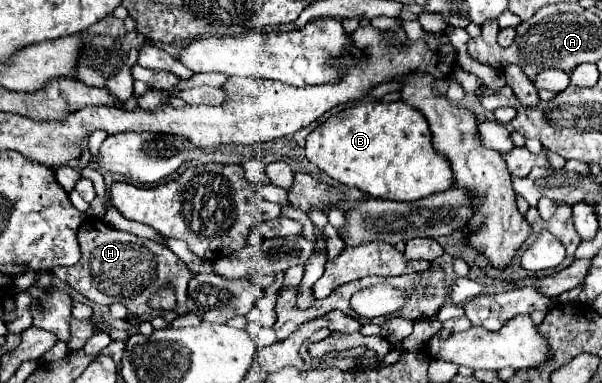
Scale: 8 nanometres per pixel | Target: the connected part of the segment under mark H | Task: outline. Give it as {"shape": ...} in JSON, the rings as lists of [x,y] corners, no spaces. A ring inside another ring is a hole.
{"shape":[[[86,219],[78,229],[78,243],[82,259],[72,267],[56,267],[52,269],[52,273],[60,277],[64,283],[68,283],[72,289],[82,293],[84,297],[88,297],[90,301],[98,305],[112,305],[112,303],[126,305],[128,321],[136,325],[162,315],[160,311],[152,309],[148,301],[158,289],[170,285],[172,291],[176,293],[176,309],[164,313],[164,317],[172,321],[186,313],[184,305],[186,287],[192,277],[192,271],[162,243],[112,229],[102,219]]]}

